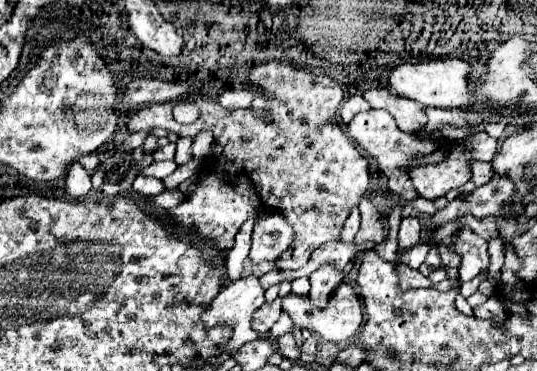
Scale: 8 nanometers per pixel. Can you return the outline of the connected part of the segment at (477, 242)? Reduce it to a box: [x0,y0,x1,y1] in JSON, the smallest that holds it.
[452,228,488,280]

